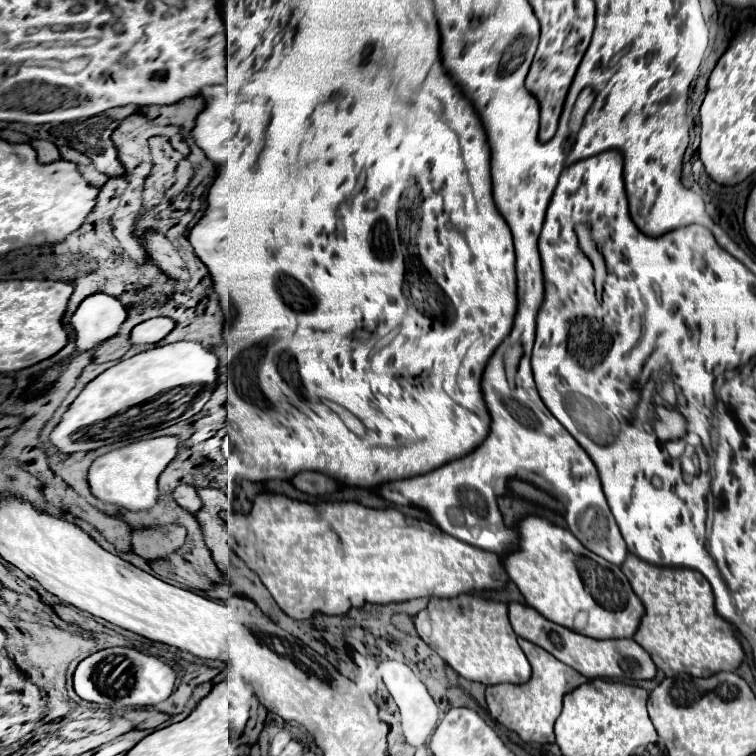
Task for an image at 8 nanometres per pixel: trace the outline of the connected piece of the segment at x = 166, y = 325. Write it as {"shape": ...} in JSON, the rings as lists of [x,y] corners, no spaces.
{"shape":[[[152,317],[146,319],[142,323],[138,323],[132,331],[130,331],[130,341],[138,343],[138,345],[146,345],[152,347],[158,341],[162,341],[174,327],[176,323],[170,317]]]}

